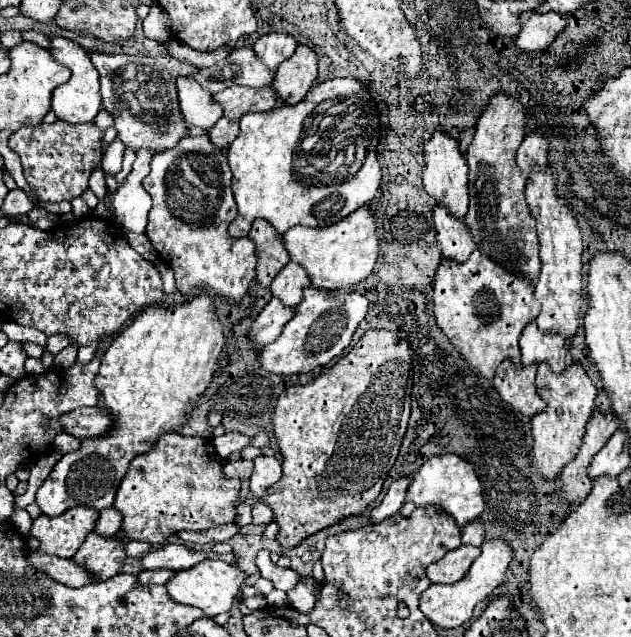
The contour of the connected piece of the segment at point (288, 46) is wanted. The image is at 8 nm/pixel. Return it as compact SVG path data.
M268 33L256 39L256 43L252 45L252 49L256 51L256 55L266 63L266 67L270 71L276 71L276 67L286 61L288 57L294 55L296 49L296 39L288 33Z

